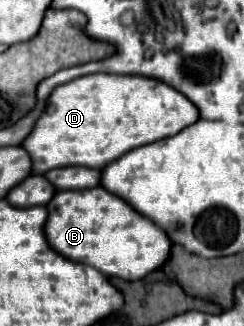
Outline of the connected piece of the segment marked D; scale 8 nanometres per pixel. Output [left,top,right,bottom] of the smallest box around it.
[21,75,199,173]

